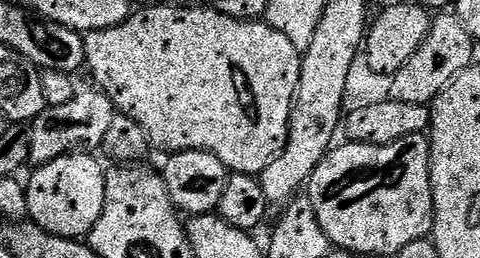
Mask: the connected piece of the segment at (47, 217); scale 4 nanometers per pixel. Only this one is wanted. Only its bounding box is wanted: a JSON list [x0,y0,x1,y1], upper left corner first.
[26,151,106,239]

